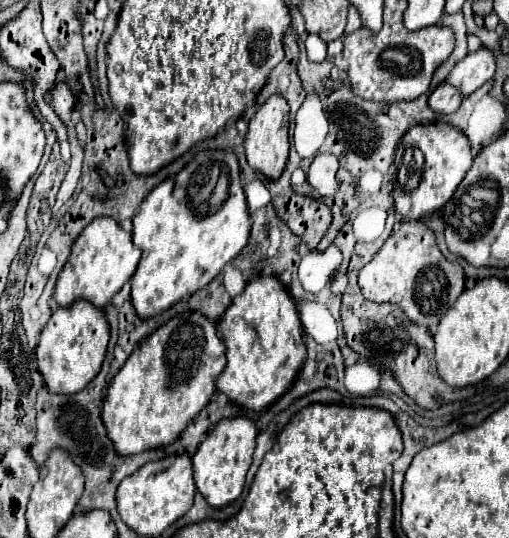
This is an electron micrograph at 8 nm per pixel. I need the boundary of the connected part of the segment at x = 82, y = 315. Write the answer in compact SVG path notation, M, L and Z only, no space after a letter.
M76 300L68 308L54 308L50 322L42 330L36 346L38 370L44 376L44 384L50 394L74 394L82 390L102 366L106 346L110 340L110 326L104 310L86 300Z

